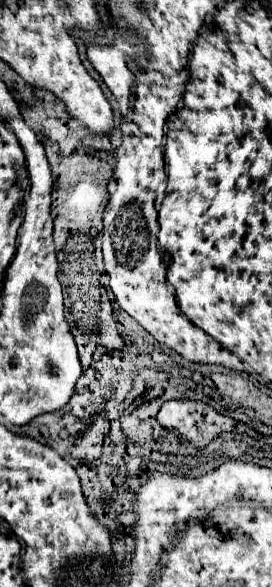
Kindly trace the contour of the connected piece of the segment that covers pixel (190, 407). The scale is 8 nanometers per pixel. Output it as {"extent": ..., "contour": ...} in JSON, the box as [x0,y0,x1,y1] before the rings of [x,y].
{"extent":[158,399,250,447],"contour":[[[190,399],[166,401],[158,411],[158,423],[196,447],[206,447],[222,431],[250,431],[242,421],[218,413],[208,403]]]}

